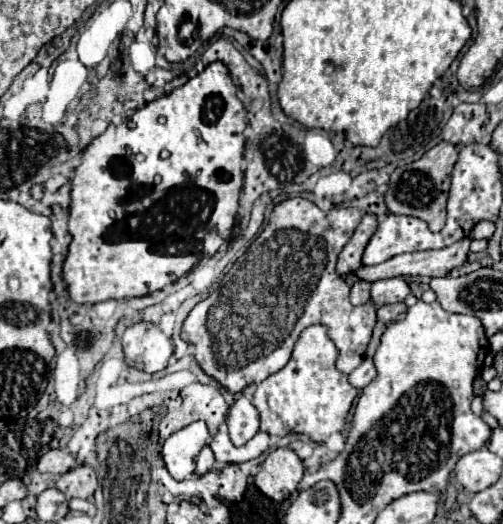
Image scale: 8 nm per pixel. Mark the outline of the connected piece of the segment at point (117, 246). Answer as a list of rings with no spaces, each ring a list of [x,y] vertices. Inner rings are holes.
[[[210,63],[186,85],[138,109],[134,129],[128,129],[126,123],[110,125],[82,151],[82,163],[72,177],[68,221],[72,243],[62,271],[72,301],[100,303],[150,295],[186,275],[204,255],[214,255],[220,245],[230,241],[242,189],[240,161],[242,131],[246,129],[246,109],[236,91],[226,67]],[[162,149],[170,149],[170,159],[160,159]]]

